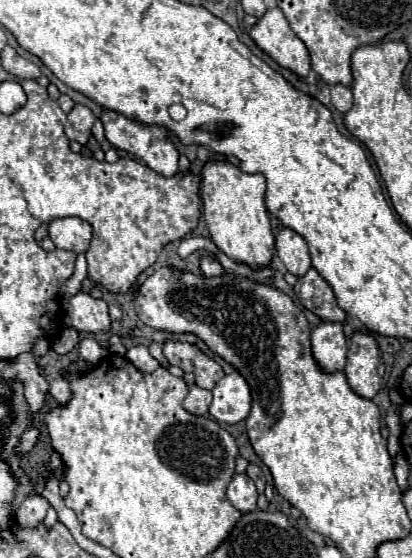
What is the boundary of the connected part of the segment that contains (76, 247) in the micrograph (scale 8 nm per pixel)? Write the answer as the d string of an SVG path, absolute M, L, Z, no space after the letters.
M77 217L53 219L49 223L49 237L57 249L85 253L91 243L91 227L87 221L81 221Z

